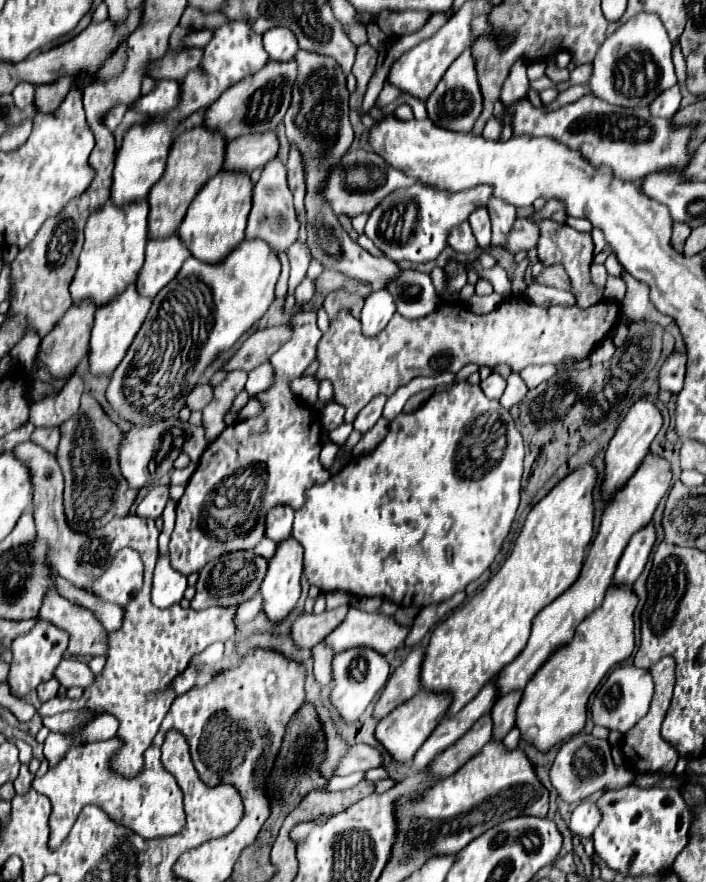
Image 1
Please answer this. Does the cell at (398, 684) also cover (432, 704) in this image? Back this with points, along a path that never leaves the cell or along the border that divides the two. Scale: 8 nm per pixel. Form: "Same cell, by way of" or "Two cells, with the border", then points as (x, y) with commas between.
Two cells, with the border (378, 722), (388, 717), (391, 711), (394, 711), (399, 705), (403, 705), (405, 701), (408, 701), (422, 690)

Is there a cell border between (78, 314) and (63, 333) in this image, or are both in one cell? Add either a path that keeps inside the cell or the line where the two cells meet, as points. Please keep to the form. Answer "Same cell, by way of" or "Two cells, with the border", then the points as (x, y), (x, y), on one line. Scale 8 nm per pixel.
Same cell, by way of (67, 322)

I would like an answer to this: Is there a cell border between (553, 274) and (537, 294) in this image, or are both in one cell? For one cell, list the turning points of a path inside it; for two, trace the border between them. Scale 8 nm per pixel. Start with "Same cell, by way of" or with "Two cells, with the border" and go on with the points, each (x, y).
Two cells, with the border (536, 283), (551, 286), (557, 289), (562, 289), (574, 294)

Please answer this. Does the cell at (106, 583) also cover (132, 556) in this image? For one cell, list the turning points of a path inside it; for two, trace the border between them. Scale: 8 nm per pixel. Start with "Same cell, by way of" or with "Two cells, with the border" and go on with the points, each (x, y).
Same cell, by way of (122, 572)

